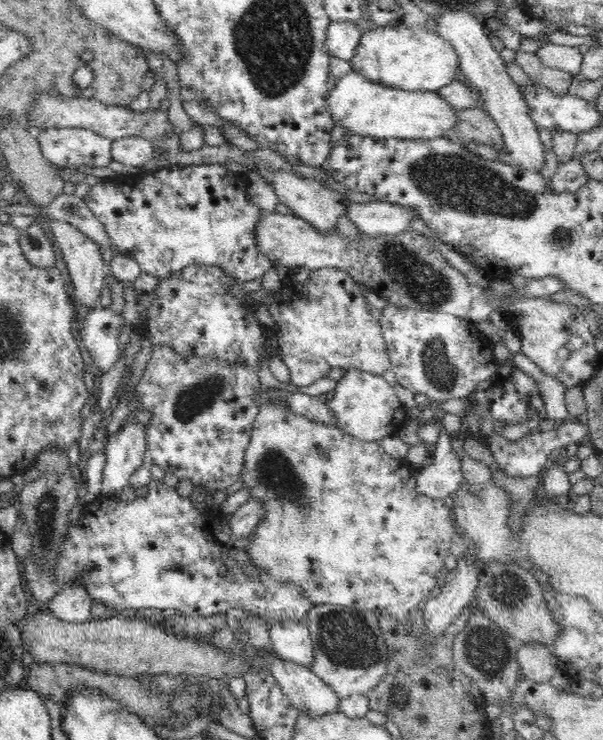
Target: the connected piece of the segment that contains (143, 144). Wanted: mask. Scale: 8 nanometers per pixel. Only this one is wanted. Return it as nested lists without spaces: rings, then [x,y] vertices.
[[[142,137],[117,138],[112,141],[111,158],[131,167],[142,167],[153,157],[154,144]]]

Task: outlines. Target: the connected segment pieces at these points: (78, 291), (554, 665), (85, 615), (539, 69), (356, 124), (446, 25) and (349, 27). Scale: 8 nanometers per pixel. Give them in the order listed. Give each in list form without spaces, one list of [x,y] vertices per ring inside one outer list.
[[[52,221],[50,227],[52,237],[55,237],[54,243],[63,254],[72,284],[74,284],[74,294],[72,294],[74,297],[72,299],[88,308],[96,307],[96,300],[106,287],[104,286],[104,278],[107,274],[100,245],[88,238],[86,234],[82,234],[80,230],[76,230],[68,222]]]
[[[522,644],[517,652],[521,677],[536,682],[549,682],[560,668],[560,662],[548,646]]]
[[[68,582],[49,602],[48,612],[64,622],[80,624],[92,619],[92,600],[84,585]]]
[[[523,50],[516,52],[515,62],[536,85],[546,87],[560,97],[569,95],[569,88],[573,82],[573,74],[570,72],[550,68],[542,63],[542,59],[536,53]]]
[[[356,71],[336,79],[336,85],[327,98],[334,123],[342,123],[347,134],[376,138],[434,139],[446,137],[457,142],[458,116],[438,92],[408,91],[367,81]]]
[[[465,10],[442,12],[434,19],[436,33],[452,43],[452,48],[458,53],[461,72],[476,87],[484,100],[485,110],[500,128],[505,148],[509,152],[507,164],[518,166],[527,172],[540,172],[545,164],[546,149],[531,118],[521,86],[510,77],[501,52],[490,43],[487,21]]]
[[[330,21],[330,24],[328,24],[326,48],[331,56],[342,60],[352,60],[360,39],[360,29],[356,24],[334,21]]]

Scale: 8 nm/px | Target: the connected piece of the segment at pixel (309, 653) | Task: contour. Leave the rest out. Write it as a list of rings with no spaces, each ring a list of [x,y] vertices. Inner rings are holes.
[[[271,622],[270,651],[288,662],[310,669],[314,662],[314,644],[305,622]]]

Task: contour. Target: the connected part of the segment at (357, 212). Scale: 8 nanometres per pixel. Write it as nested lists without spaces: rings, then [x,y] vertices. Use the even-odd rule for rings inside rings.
[[[372,201],[368,203],[348,202],[345,214],[363,234],[387,236],[410,230],[410,223],[416,220],[417,212],[410,207],[394,203]]]

